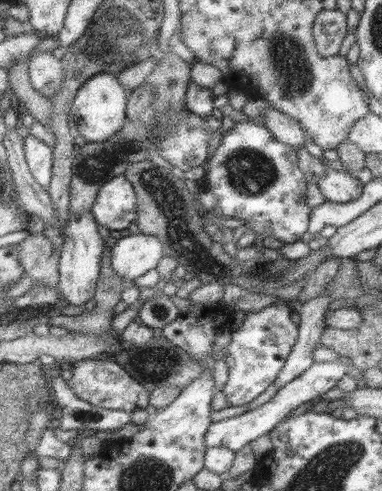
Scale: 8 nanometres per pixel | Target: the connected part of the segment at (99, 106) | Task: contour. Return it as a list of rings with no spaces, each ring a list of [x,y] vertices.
[[[97,73],[88,78],[84,85],[72,99],[68,111],[67,125],[73,134],[83,136],[89,143],[104,143],[105,140],[118,132],[125,120],[125,107],[129,90],[122,87],[116,75]]]

